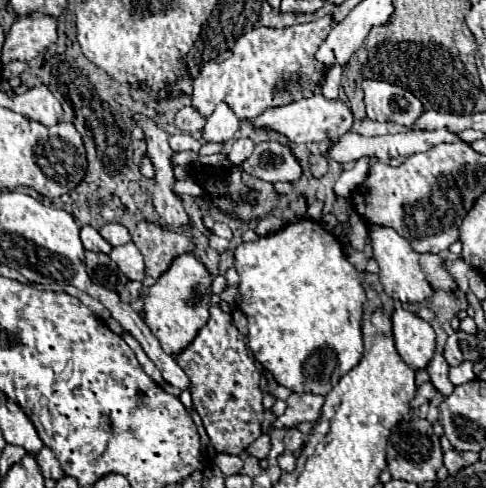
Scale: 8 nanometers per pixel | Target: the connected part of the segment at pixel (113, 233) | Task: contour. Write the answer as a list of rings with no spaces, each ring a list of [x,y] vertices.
[[[105,223],[99,233],[115,247],[115,245],[125,245],[127,241],[131,241],[129,231],[121,225],[121,223]]]

